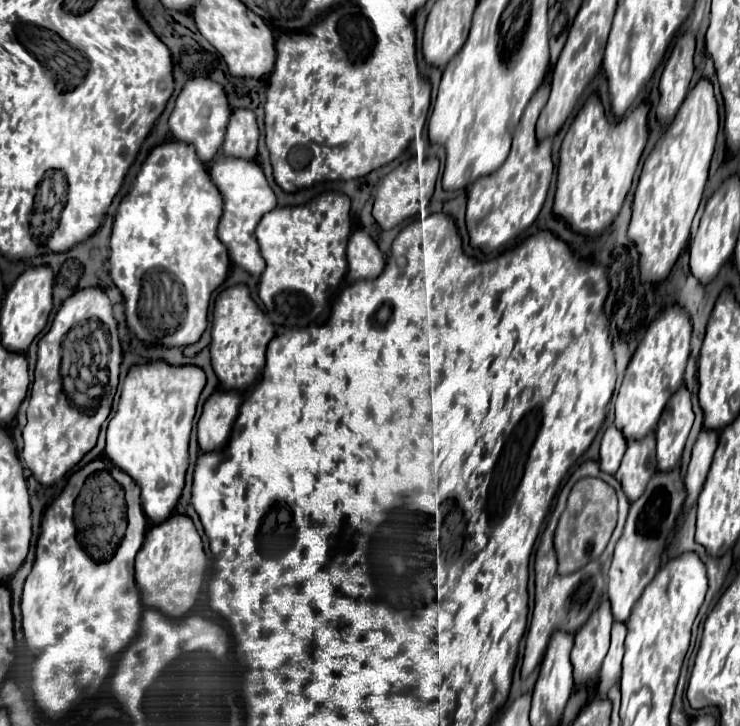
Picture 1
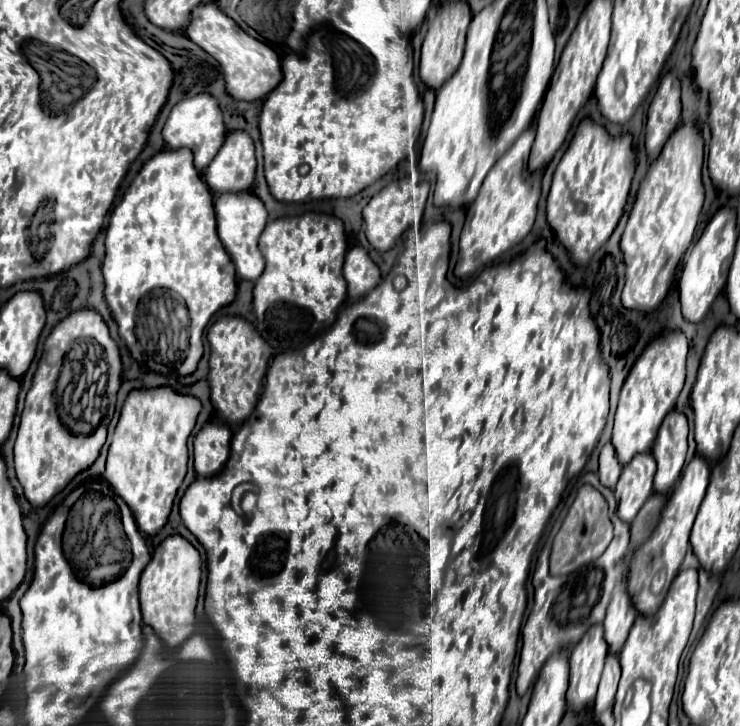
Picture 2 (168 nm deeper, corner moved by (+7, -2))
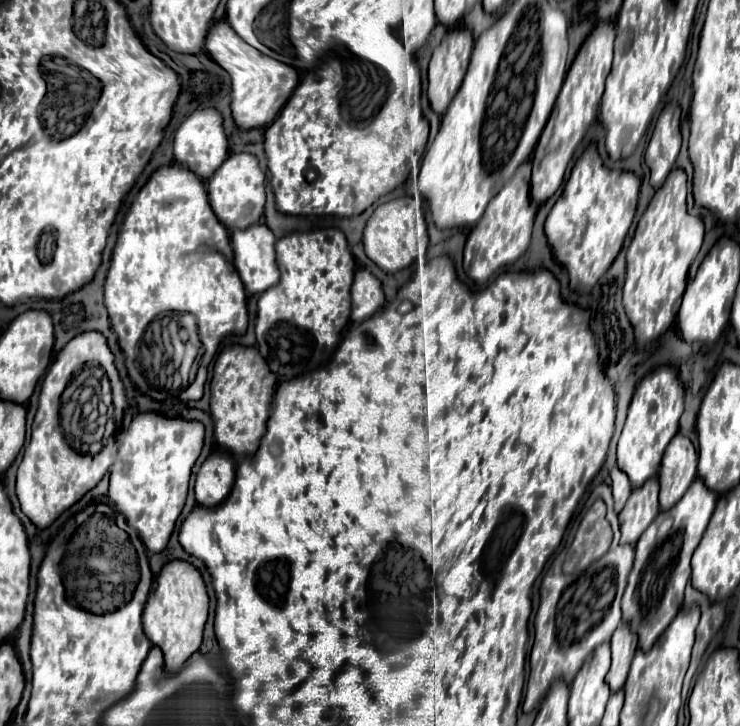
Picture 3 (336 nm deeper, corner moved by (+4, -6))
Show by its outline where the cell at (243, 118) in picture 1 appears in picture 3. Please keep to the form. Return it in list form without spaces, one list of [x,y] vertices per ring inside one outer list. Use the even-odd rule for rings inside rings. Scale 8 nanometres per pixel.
[[[231,153],[223,165],[207,181],[209,203],[227,227],[247,227],[261,219],[265,205],[265,175],[257,163],[257,157],[251,153]]]

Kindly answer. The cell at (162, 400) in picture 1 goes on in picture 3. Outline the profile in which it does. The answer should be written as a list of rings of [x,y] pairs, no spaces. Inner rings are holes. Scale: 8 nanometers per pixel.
[[[149,411],[133,417],[119,447],[117,459],[109,469],[109,499],[137,529],[149,551],[165,549],[175,521],[185,505],[191,469],[203,447],[203,423],[181,417],[165,417]]]

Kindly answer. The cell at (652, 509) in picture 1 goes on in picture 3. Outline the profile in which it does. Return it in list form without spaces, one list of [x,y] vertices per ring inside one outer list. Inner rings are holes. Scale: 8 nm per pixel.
[[[621,623],[611,637],[613,663],[611,663],[611,669],[607,673],[607,683],[609,683],[611,691],[621,689],[625,685],[631,657],[635,655],[635,649],[637,649],[637,635],[631,633],[629,623]]]

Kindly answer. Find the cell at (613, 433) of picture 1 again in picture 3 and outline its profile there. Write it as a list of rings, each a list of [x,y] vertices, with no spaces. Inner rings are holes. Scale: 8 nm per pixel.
[[[617,465],[611,469],[611,481],[613,481],[611,489],[613,489],[613,499],[615,499],[615,511],[619,513],[623,509],[623,505],[625,505],[625,501],[627,501],[633,487],[631,487],[627,475]]]

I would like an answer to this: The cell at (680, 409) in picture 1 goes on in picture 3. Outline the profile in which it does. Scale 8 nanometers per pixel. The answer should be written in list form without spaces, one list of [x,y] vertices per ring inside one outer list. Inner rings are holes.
[[[677,433],[671,439],[671,445],[667,445],[667,453],[663,455],[663,465],[659,469],[659,483],[661,483],[659,503],[661,503],[661,511],[671,509],[683,497],[683,493],[689,489],[689,485],[691,485],[691,481],[695,477],[697,477],[697,453],[695,453],[695,447],[689,441],[689,437]]]

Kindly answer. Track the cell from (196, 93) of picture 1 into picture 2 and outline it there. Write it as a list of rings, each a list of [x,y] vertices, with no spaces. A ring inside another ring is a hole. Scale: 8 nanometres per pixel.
[[[208,93],[184,97],[180,103],[176,103],[172,107],[170,117],[162,129],[162,137],[170,149],[188,147],[194,153],[194,167],[202,173],[208,167],[208,163],[212,161],[212,157],[218,153],[218,149],[226,137],[226,127],[222,121],[222,111],[218,107],[218,101]]]

